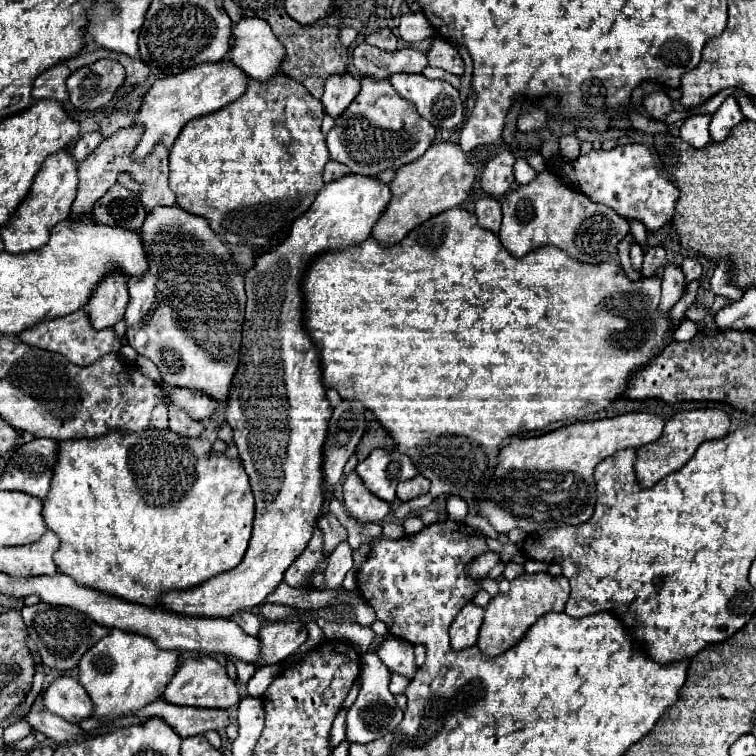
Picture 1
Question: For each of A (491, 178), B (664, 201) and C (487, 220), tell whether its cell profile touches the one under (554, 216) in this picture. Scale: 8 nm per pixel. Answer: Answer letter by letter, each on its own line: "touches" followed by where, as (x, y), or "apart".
A: touches (507, 192)
B: touches (589, 197)
C: touches (502, 216)

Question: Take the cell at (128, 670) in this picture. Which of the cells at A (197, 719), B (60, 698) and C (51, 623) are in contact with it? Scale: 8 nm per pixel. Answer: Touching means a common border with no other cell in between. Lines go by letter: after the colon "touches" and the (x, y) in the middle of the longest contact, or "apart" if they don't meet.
A: touches (147, 705)
B: touches (87, 695)
C: touches (91, 647)

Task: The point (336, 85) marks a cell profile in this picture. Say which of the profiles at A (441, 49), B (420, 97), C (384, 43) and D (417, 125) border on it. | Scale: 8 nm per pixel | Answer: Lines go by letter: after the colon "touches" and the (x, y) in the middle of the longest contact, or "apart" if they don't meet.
A: apart
B: apart
C: apart
D: touches (352, 101)

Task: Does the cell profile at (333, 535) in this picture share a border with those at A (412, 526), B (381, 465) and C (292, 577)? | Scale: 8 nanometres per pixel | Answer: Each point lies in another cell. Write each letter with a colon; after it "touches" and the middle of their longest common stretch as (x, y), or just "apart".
A: apart
B: apart
C: touches (323, 539)

